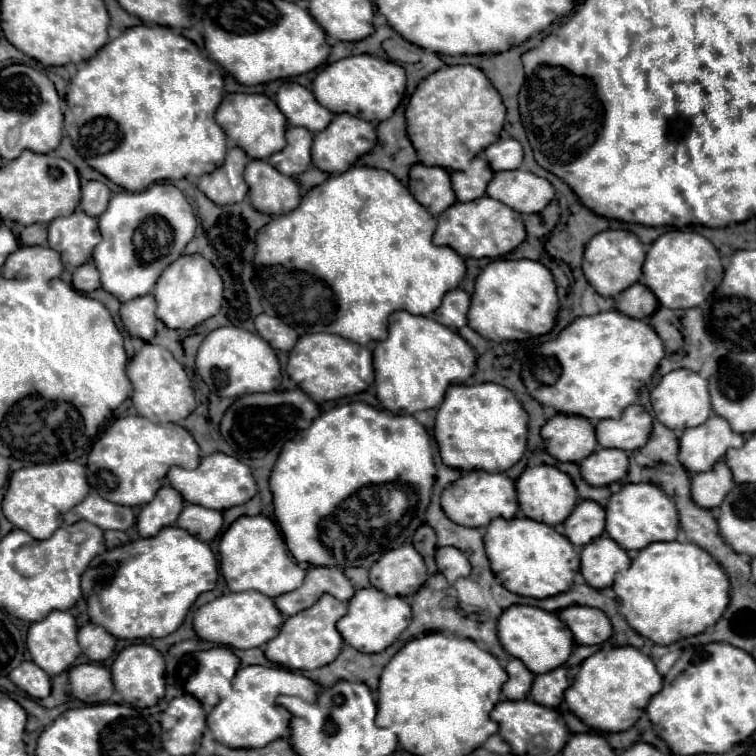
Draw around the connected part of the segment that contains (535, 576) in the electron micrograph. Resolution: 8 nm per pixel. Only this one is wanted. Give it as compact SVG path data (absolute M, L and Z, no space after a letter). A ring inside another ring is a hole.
M527 517L495 519L485 533L485 553L495 577L511 593L545 599L565 593L579 573L579 553L553 527Z

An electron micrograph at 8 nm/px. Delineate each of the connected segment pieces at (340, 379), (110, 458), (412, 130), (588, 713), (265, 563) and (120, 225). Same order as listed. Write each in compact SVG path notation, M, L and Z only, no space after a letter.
M309 333L303 335L297 341L297 345L289 351L287 373L315 403L335 401L357 395L369 387L369 381L363 379L365 375L361 375L359 357L361 357L361 345L349 339L331 333Z
M133 415L117 419L93 445L87 463L87 479L99 495L111 503L135 507L147 505L155 491L165 483L167 471L173 465L197 467L201 461L199 445L187 429L175 423L153 423Z
M473 65L439 69L425 77L407 103L407 133L423 165L467 171L473 157L499 139L505 105L485 73Z
M635 647L601 649L581 663L575 683L565 691L565 701L587 727L617 733L627 731L643 715L649 699L663 687L663 677L657 673L649 655Z
M263 515L237 519L221 537L219 557L221 575L225 577L231 591L259 591L275 599L287 591L295 591L305 579L305 571L287 551L283 535L275 527L275 523Z
M155 183L145 191L121 191L111 197L107 211L99 217L103 241L93 259L101 273L101 287L121 303L153 291L163 269L173 263L195 235L195 213L185 195L171 183Z

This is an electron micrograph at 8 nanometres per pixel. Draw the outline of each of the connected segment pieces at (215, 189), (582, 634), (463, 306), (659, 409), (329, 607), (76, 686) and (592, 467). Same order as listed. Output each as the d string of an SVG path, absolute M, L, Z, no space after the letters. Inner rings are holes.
M221 165L219 169L211 173L203 175L199 179L199 189L215 203L215 205L233 205L243 201L243 197L247 195L247 185L241 177L239 183L231 183L231 173L227 171L225 165Z
M571 605L559 611L559 619L573 631L577 645L601 645L613 633L613 625L601 609Z
M455 289L443 297L443 303L433 313L433 319L449 329L461 329L463 325L467 325L467 309L469 295L463 289Z
M691 369L671 371L651 391L651 405L653 405L653 411L655 411L657 419L669 429L689 429L689 427L703 425L711 415L711 401L709 401L707 381Z
M323 595L323 599L319 599L319 603L289 617L283 623L279 635L265 645L265 657L287 669L301 669L301 671L311 671L311 669L317 669L317 667L323 667L323 665L335 661L343 647L343 637L339 635L335 623L345 613L347 613L345 601L339 601L333 595Z
M81 663L71 667L69 683L73 695L83 703L105 703L113 695L111 673L103 665Z
M599 449L581 463L581 475L589 485L603 487L621 481L627 475L629 459L625 451Z

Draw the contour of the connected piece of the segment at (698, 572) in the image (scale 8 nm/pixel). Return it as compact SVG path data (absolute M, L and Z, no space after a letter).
M651 543L639 551L631 567L615 577L617 609L627 623L657 645L699 635L715 625L729 605L729 577L723 567L693 543Z

